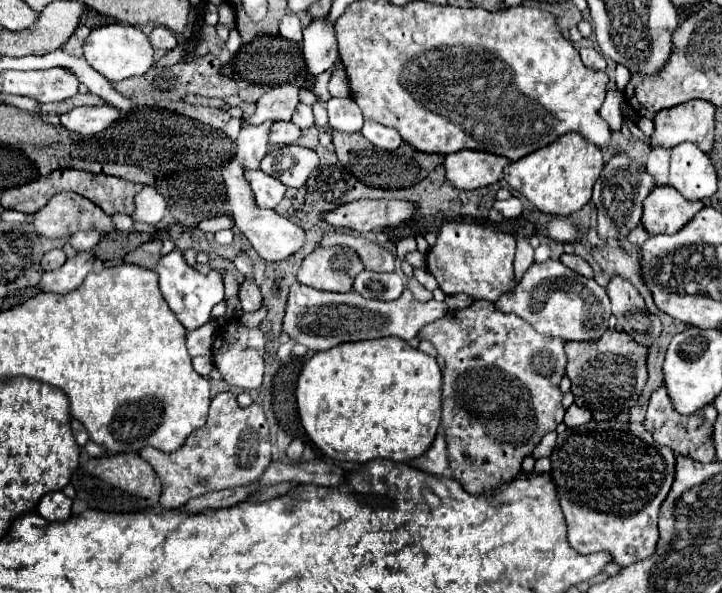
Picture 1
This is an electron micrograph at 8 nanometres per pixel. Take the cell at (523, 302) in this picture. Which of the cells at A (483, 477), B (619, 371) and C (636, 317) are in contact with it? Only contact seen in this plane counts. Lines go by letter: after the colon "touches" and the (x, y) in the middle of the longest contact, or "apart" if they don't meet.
A: touches (531, 325)
B: touches (587, 341)
C: touches (609, 299)

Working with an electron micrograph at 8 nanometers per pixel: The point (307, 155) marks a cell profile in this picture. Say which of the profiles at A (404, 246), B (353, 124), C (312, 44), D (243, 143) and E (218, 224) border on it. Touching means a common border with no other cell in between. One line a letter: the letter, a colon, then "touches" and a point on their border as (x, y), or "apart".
A: apart
B: apart
C: apart
D: touches (263, 158)
E: apart

